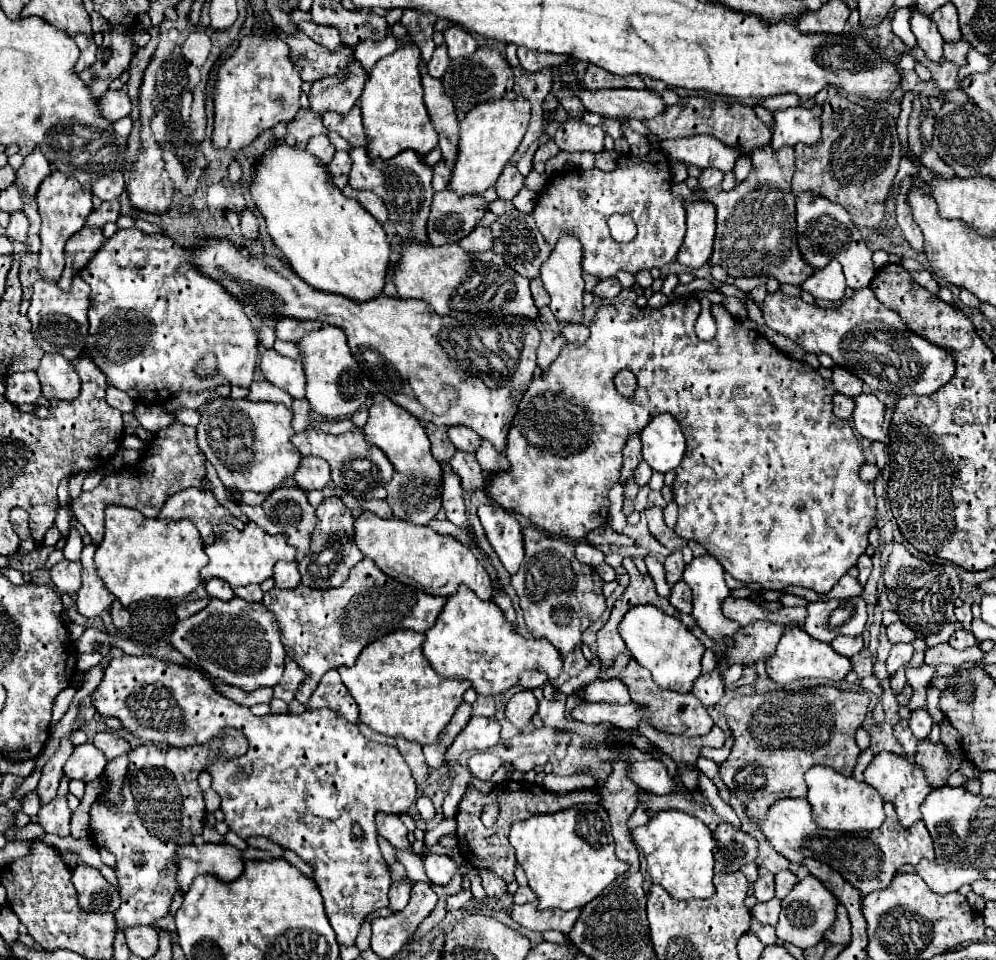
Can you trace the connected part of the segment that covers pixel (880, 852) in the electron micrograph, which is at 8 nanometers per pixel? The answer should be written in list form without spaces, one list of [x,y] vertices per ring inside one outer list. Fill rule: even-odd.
[[[782,799],[768,807],[766,819],[750,819],[764,839],[772,845],[776,853],[786,857],[792,863],[802,863],[806,857],[828,863],[836,869],[850,885],[860,889],[862,895],[868,895],[876,889],[886,889],[892,881],[892,875],[902,865],[918,865],[922,857],[934,859],[932,837],[922,821],[916,821],[912,827],[902,827],[896,819],[896,811],[890,803],[884,803],[886,819],[880,829],[870,833],[834,833],[814,825],[810,817],[810,805],[806,799]]]

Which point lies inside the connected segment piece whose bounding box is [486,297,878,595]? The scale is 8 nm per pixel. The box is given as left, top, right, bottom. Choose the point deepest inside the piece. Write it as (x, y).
(770, 486)

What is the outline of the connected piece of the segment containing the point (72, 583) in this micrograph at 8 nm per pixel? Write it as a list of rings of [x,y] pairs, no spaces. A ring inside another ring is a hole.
[[[62,559],[60,563],[56,563],[50,569],[50,579],[60,593],[72,595],[80,589],[80,583],[82,583],[82,567],[80,565],[82,565],[80,561]]]

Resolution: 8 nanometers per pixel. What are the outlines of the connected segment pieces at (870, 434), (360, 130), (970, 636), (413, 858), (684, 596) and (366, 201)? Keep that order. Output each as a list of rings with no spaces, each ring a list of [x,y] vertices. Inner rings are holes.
[[[862,393],[856,399],[856,409],[852,415],[854,421],[854,429],[870,439],[870,441],[884,441],[884,433],[882,433],[882,421],[884,421],[884,403],[878,401],[876,395],[872,393]]]
[[[354,105],[352,111],[346,115],[328,111],[322,115],[322,119],[328,131],[340,133],[352,147],[366,147],[366,135],[364,135],[364,125],[358,105]]]
[[[958,629],[952,637],[950,637],[950,641],[948,641],[954,649],[968,649],[968,647],[972,647],[972,645],[980,645],[980,641],[974,637],[974,633],[970,633],[970,631],[964,631],[964,629]]]
[[[396,851],[396,855],[398,855],[398,859],[400,859],[400,863],[406,867],[406,871],[408,871],[408,877],[416,883],[416,881],[428,881],[428,883],[432,883],[430,879],[428,879],[428,875],[426,875],[426,871],[424,871],[424,865],[422,865],[422,859],[416,855],[416,853],[410,853],[410,851]]]
[[[678,581],[678,585],[672,585],[670,603],[680,613],[692,613],[692,593],[690,593],[690,587],[684,581]]]
[[[346,185],[342,189],[342,193],[346,197],[352,197],[356,199],[372,217],[376,217],[380,223],[386,223],[388,221],[388,213],[386,213],[386,207],[382,205],[382,201],[378,201],[378,197],[374,197],[374,193],[368,193],[368,191],[358,191],[358,189],[352,189],[350,185]]]

